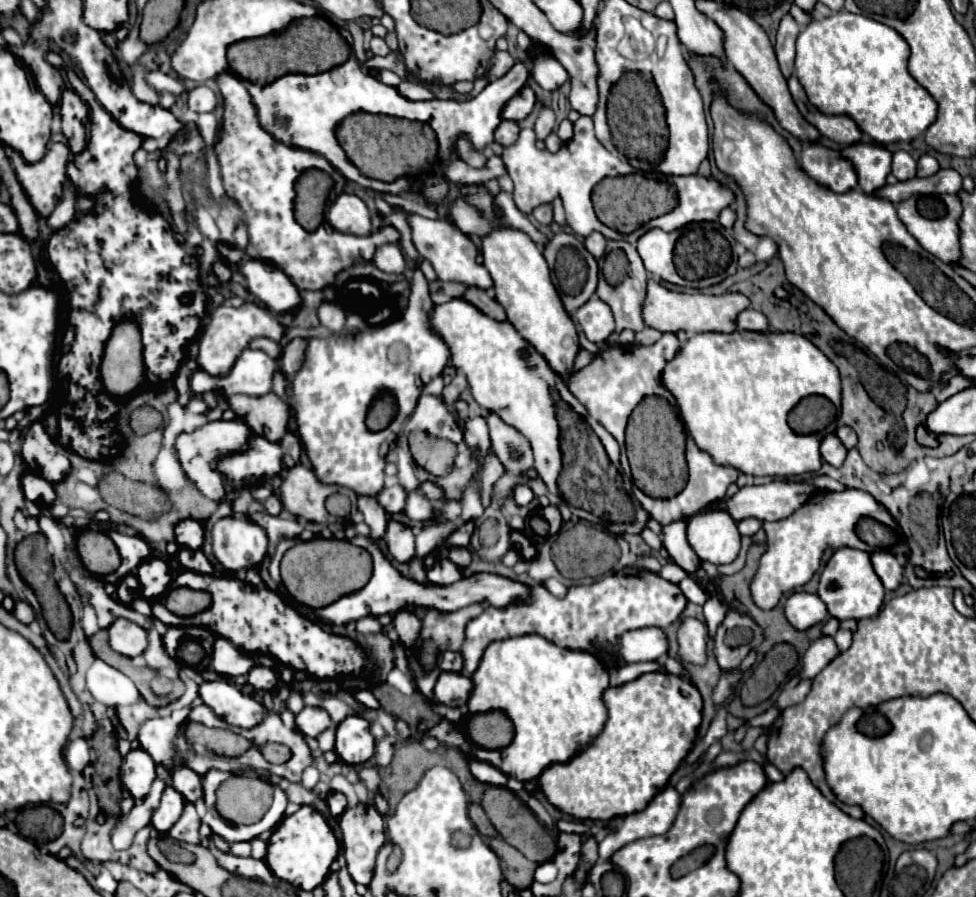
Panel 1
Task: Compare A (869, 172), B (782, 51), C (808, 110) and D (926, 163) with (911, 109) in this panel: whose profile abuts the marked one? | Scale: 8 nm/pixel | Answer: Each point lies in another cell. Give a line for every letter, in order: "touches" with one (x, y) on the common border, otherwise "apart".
A: touches (876, 142)
B: touches (795, 51)
C: touches (824, 112)
D: apart

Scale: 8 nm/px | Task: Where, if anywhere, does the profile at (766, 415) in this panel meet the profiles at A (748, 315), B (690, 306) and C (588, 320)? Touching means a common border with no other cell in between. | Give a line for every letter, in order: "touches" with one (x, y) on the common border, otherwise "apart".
A: touches (751, 330)
B: touches (713, 331)
C: apart

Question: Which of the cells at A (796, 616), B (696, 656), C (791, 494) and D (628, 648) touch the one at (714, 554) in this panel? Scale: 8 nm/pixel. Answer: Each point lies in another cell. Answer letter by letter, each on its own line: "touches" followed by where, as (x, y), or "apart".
A: apart
B: apart
C: touches (723, 510)
D: apart

